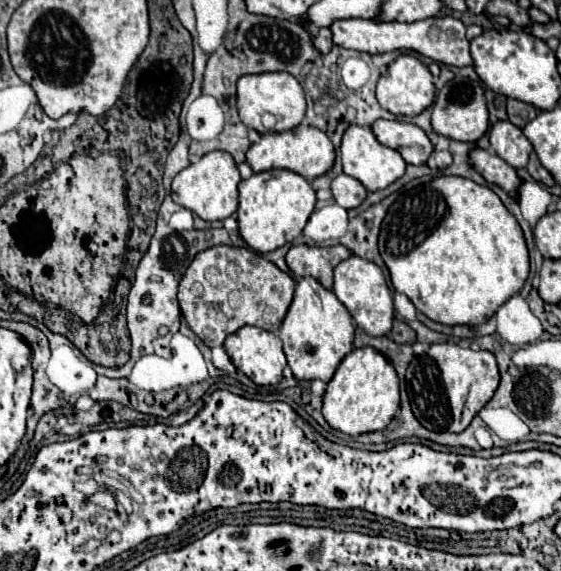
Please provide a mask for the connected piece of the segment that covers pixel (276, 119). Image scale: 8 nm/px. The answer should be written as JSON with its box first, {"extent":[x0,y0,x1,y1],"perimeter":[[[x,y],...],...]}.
{"extent":[237,73,305,133],"perimeter":[[[259,73],[243,75],[237,81],[237,107],[241,121],[259,133],[291,131],[305,117],[305,93],[301,83],[289,73]]]}

